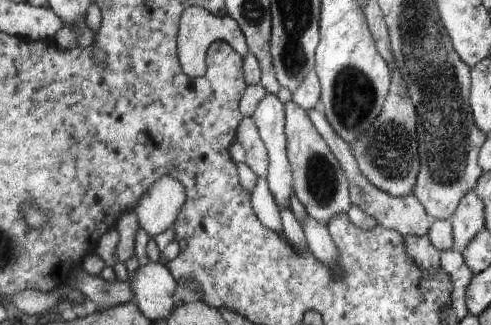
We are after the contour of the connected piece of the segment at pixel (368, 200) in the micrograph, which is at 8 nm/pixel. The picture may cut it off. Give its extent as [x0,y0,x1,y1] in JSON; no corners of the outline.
[308,106,435,238]

